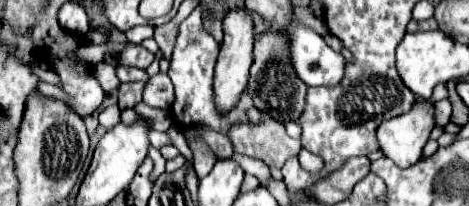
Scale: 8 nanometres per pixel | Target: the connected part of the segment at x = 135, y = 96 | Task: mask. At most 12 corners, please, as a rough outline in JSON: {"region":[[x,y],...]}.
{"region":[[144,82],[118,88],[120,110],[134,108],[142,100]]}

